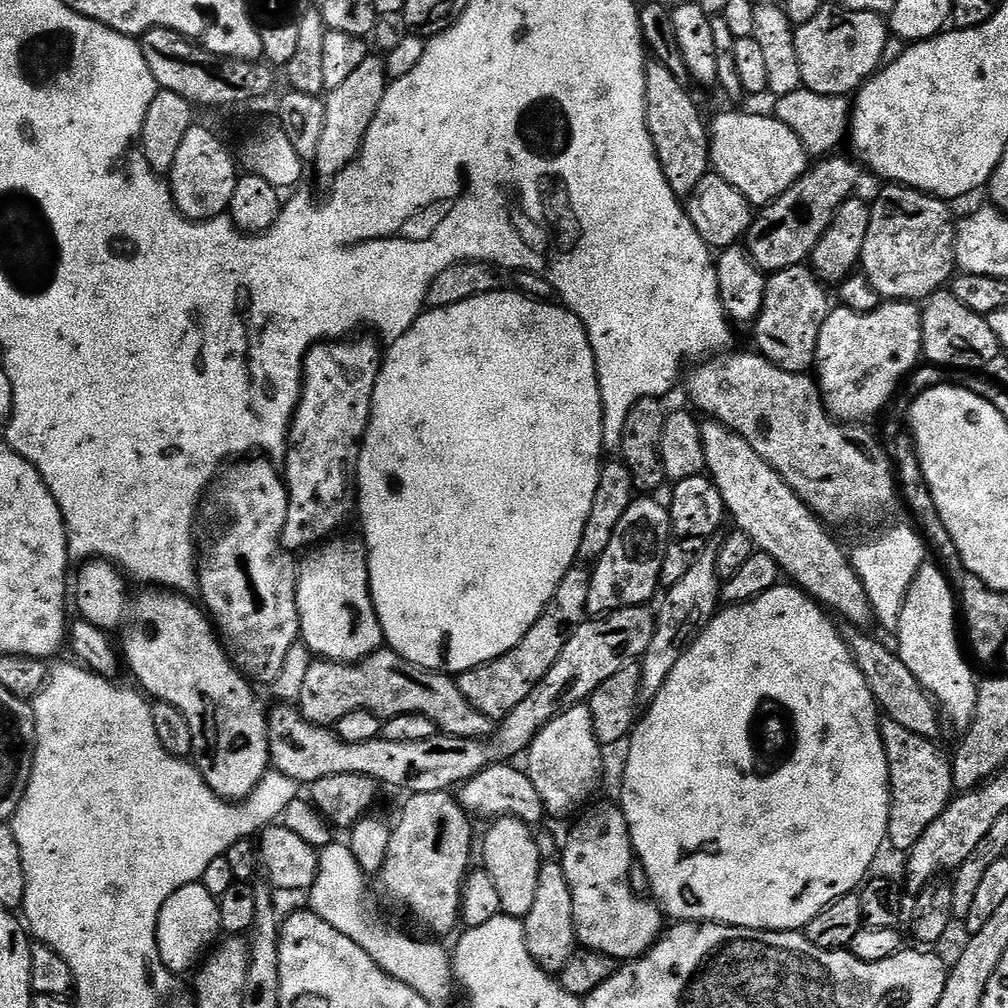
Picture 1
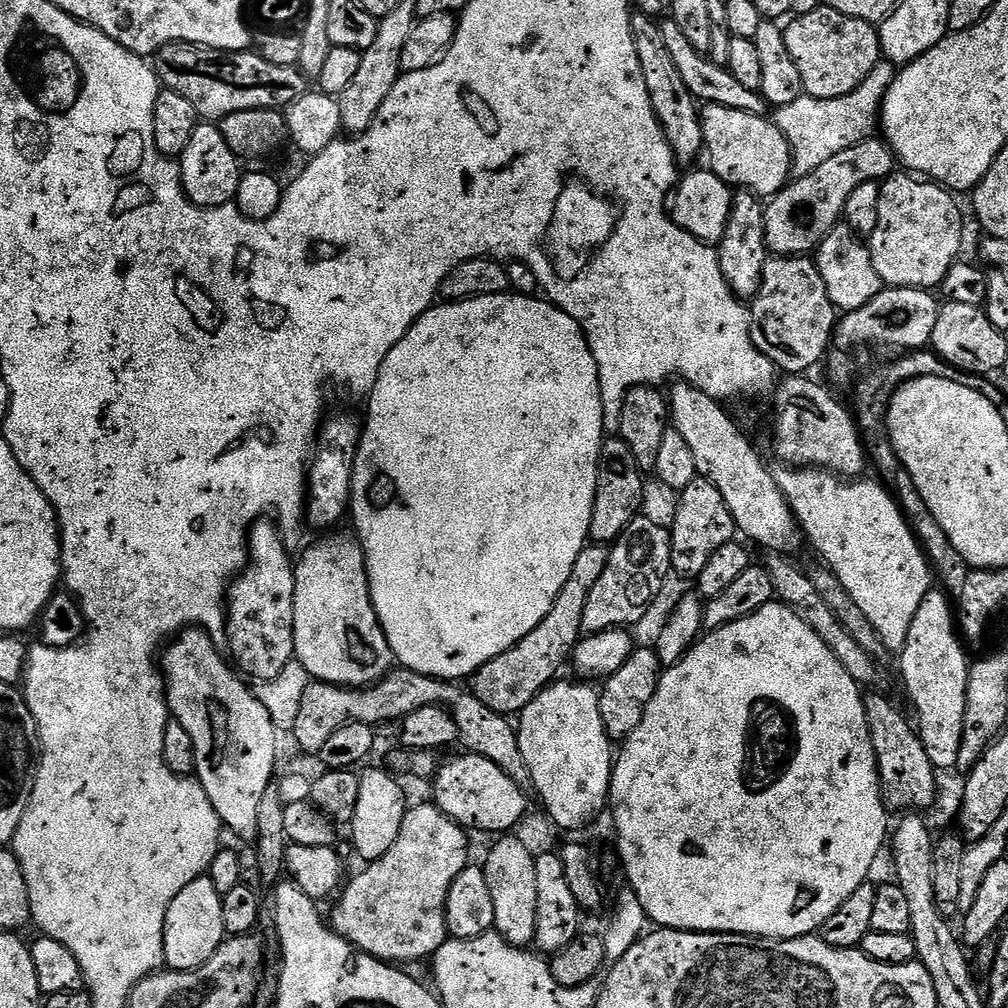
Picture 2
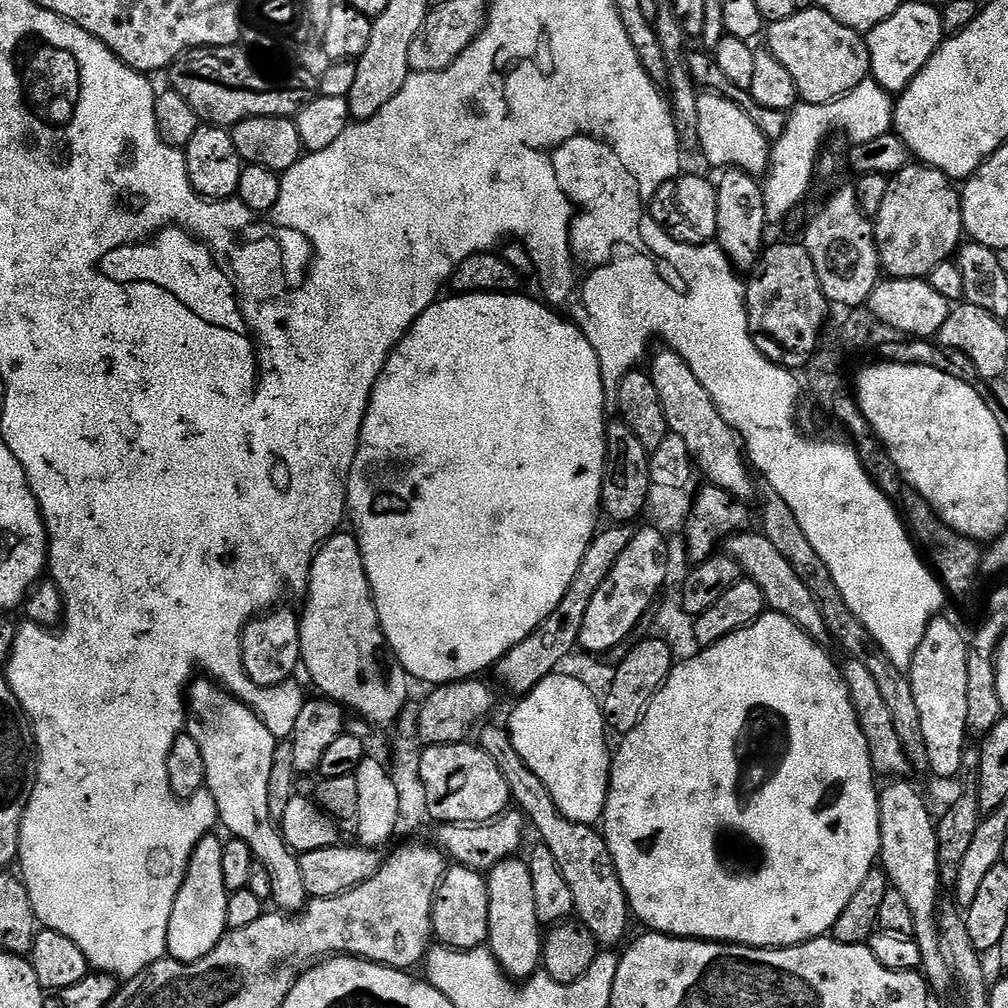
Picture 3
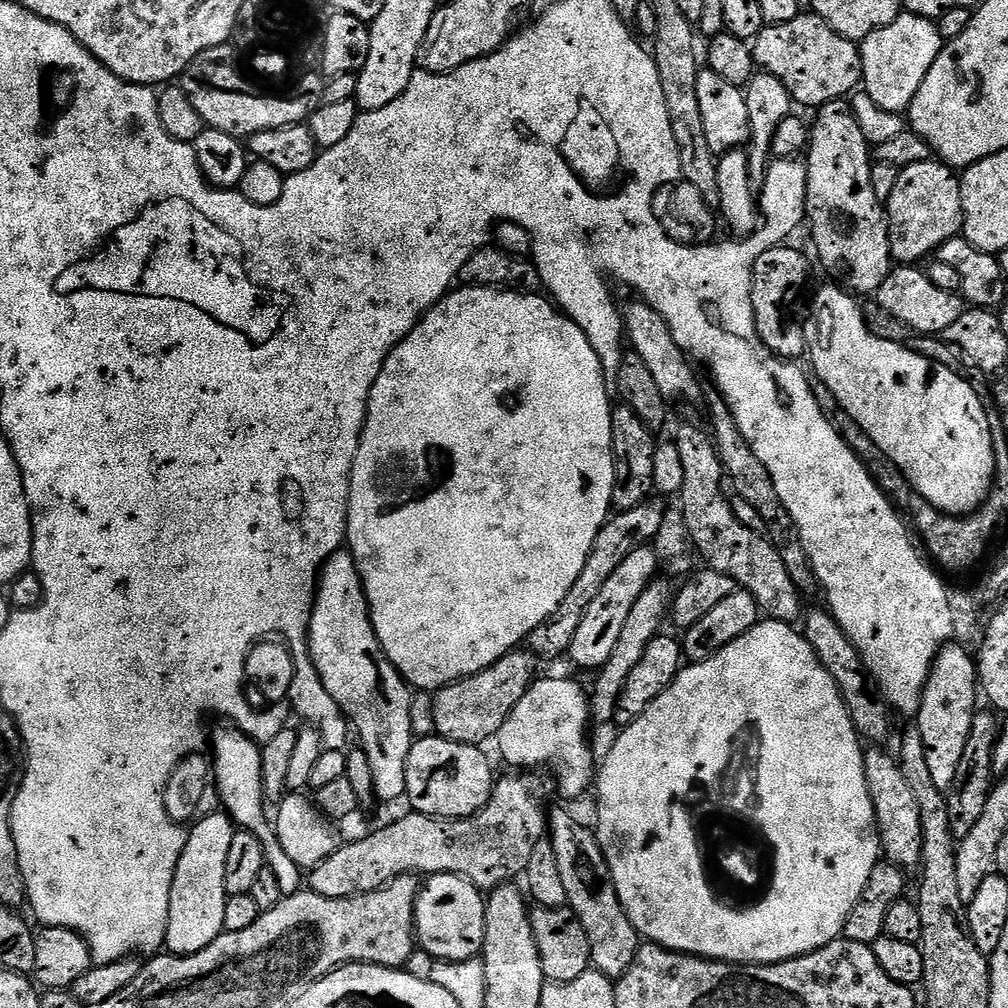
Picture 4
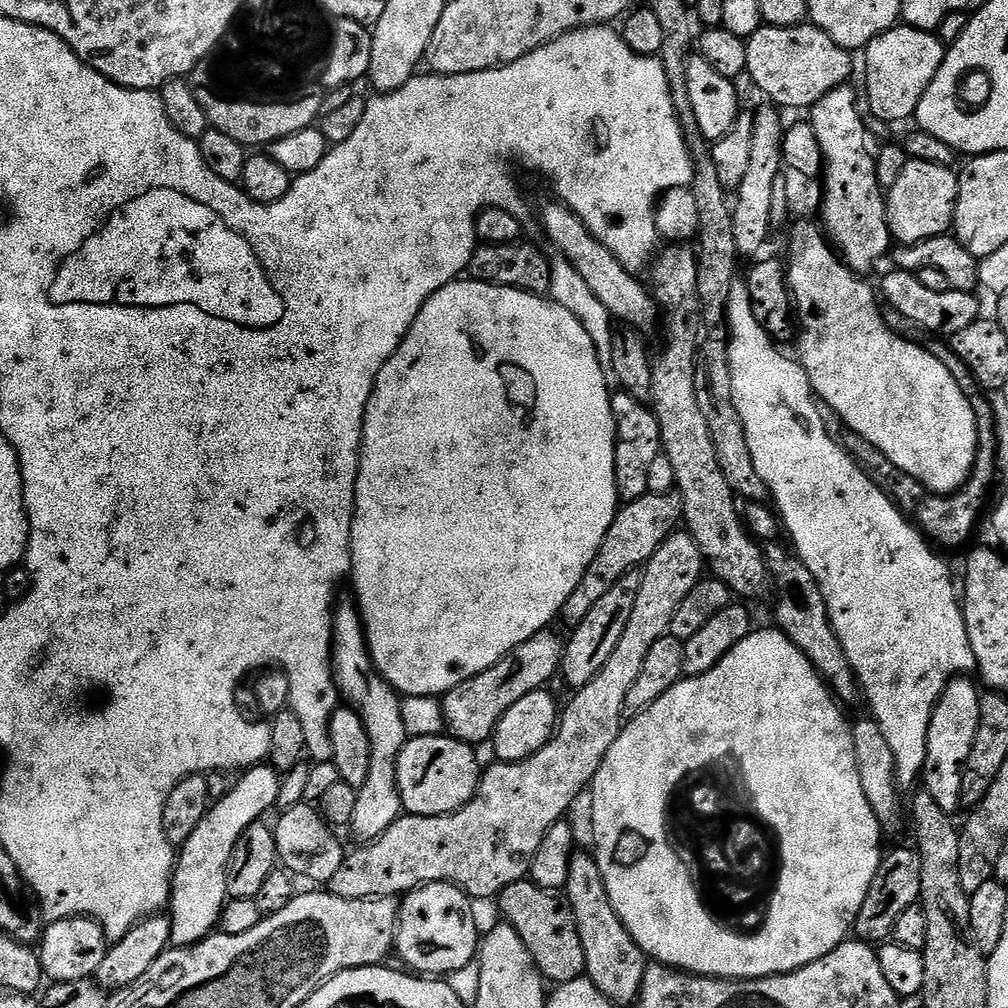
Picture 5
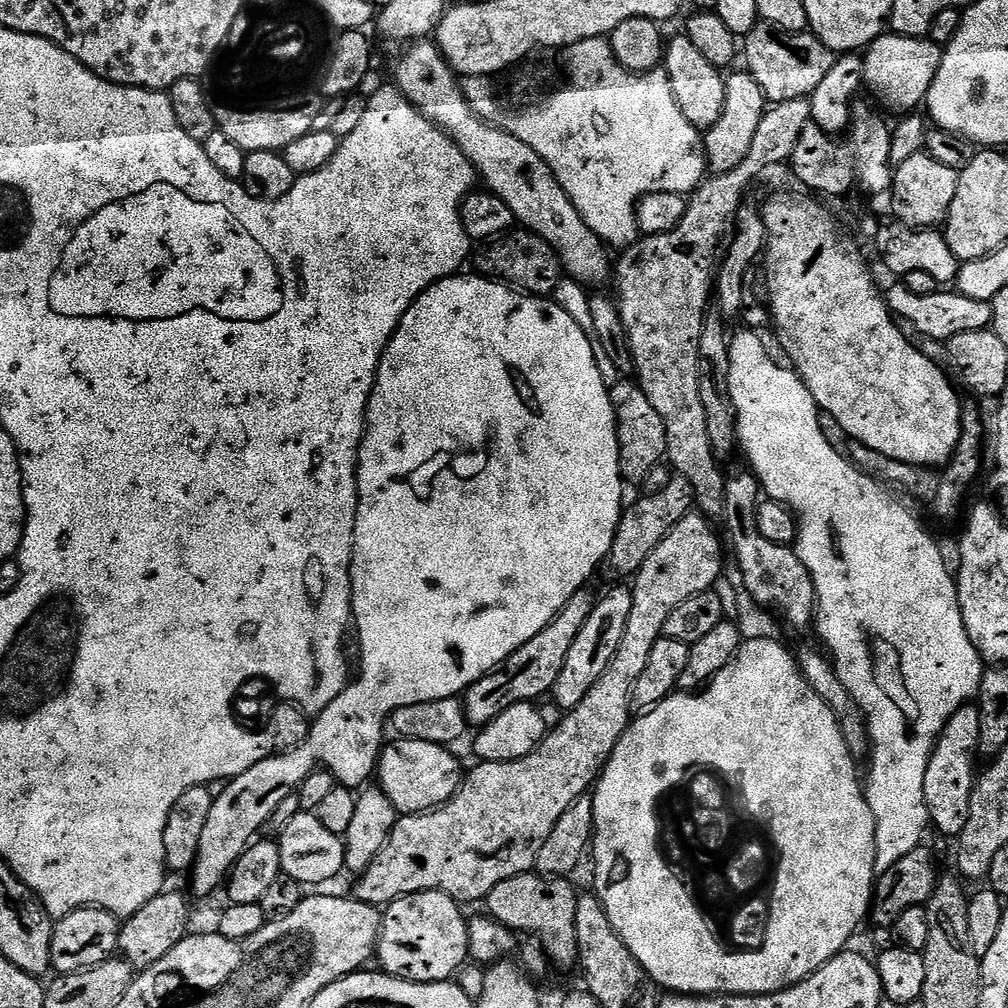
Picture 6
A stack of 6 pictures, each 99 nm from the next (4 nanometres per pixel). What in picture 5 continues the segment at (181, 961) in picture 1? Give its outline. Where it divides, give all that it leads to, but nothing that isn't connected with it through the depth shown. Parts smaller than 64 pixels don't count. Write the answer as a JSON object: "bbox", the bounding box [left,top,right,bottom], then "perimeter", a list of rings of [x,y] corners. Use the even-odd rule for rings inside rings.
{"bbox":[170,766,282,946],"perimeter":[[[253,766],[224,797],[209,807],[206,818],[198,822],[194,834],[186,838],[179,849],[176,866],[172,873],[172,894],[170,897],[170,919],[172,922],[172,944],[187,946],[213,935],[219,925],[220,915],[228,900],[226,874],[234,846],[238,838],[246,834],[246,826],[257,823],[268,811],[276,808],[276,799],[282,779],[281,773],[271,766]]]}

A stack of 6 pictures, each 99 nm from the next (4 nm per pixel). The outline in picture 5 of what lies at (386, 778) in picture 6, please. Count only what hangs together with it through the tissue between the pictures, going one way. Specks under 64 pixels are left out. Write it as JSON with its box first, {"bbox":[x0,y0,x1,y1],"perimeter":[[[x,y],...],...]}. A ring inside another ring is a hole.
{"bbox":[396,734,482,816],"perimeter":[[[447,734],[436,736],[413,735],[398,754],[396,789],[400,792],[403,811],[410,816],[449,816],[459,808],[464,808],[476,796],[480,788],[482,763],[476,757],[477,749],[471,744],[463,744]]]}

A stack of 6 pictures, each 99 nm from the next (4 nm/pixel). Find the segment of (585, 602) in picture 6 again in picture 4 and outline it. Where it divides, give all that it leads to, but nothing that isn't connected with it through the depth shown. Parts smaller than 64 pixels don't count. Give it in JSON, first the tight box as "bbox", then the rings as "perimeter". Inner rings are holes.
{"bbox":[431,650,537,745],"perimeter":[[[528,650],[508,652],[497,664],[491,664],[473,676],[447,684],[431,697],[435,735],[459,744],[487,745],[487,740],[499,737],[506,718],[522,702],[522,694],[537,679],[537,657]]]}

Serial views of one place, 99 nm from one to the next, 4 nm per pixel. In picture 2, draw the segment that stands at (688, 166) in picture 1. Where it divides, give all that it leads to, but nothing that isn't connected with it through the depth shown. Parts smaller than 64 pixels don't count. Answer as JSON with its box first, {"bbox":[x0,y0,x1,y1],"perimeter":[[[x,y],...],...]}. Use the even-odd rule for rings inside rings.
{"bbox":[632,11,704,165],"perimeter":[[[633,11],[632,33],[638,66],[642,66],[642,79],[646,81],[646,94],[650,94],[650,102],[660,129],[664,131],[677,165],[692,164],[699,156],[701,159],[704,152],[704,131],[698,101],[690,94],[690,90],[686,90],[686,81],[680,77],[674,57],[670,54],[666,41],[662,39],[659,23],[653,17]]]}

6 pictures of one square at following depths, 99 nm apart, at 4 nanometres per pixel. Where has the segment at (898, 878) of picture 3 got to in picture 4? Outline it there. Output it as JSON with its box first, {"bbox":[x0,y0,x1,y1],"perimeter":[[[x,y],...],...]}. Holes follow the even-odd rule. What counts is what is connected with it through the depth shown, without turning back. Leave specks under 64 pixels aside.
{"bbox":[864,746,922,870],"perimeter":[[[872,746],[864,753],[866,786],[870,790],[870,802],[876,815],[880,851],[883,859],[892,864],[905,870],[915,869],[922,858],[922,817],[918,811],[918,802],[906,783],[906,774],[902,774],[899,759],[880,748],[883,747]]]}

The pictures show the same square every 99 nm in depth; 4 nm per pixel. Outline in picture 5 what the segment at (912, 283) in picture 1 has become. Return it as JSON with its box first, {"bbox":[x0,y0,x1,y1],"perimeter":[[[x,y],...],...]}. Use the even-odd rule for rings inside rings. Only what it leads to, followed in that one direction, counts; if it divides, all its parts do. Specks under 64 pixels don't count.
{"bbox":[886,160,960,246],"perimeter":[[[909,160],[906,170],[894,182],[892,188],[887,189],[886,201],[888,210],[889,234],[897,245],[907,246],[926,242],[935,236],[943,236],[953,227],[956,218],[956,203],[958,202],[958,186],[960,177],[952,168],[934,166],[934,162],[918,162]]]}

